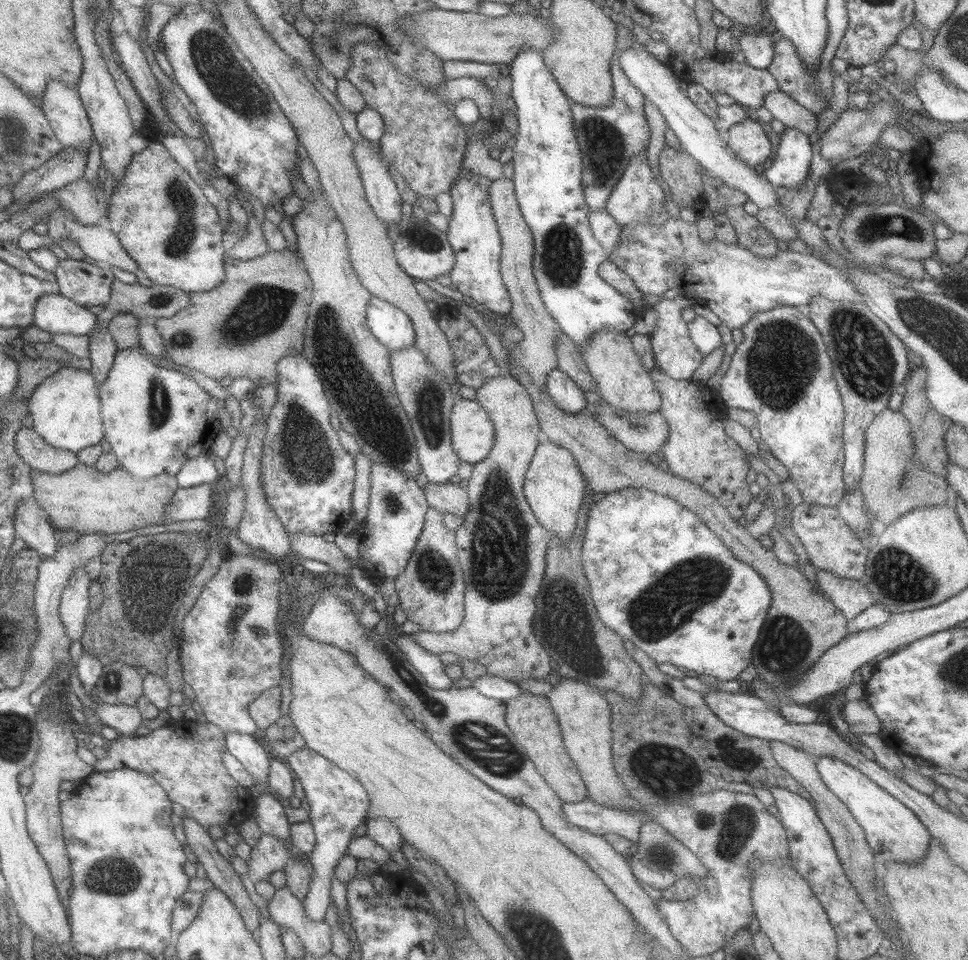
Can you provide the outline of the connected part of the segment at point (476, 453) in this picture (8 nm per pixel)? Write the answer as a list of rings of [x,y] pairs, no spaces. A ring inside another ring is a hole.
[[[457,398],[451,408],[451,443],[461,462],[477,465],[493,447],[494,423],[476,400]]]

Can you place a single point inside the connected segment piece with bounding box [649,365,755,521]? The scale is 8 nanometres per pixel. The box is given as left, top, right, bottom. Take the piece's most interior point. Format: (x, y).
(697, 448)

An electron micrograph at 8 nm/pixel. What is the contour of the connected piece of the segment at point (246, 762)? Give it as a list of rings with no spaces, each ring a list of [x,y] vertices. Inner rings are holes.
[[[230,731],[225,734],[225,739],[229,753],[242,763],[255,784],[267,782],[271,753],[266,752],[264,746],[252,735],[243,732]]]

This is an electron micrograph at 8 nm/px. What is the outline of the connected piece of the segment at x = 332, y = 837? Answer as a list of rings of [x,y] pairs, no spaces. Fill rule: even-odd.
[[[311,748],[295,750],[283,760],[290,764],[290,768],[302,783],[308,806],[310,806],[309,821],[315,830],[316,837],[314,850],[307,854],[306,858],[313,868],[313,874],[309,891],[303,900],[304,911],[306,911],[306,917],[314,922],[323,922],[333,902],[330,897],[330,882],[335,876],[336,865],[347,854],[356,828],[366,822],[371,800],[369,792],[360,781]]]

